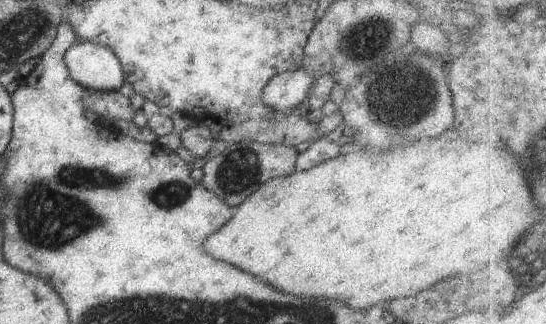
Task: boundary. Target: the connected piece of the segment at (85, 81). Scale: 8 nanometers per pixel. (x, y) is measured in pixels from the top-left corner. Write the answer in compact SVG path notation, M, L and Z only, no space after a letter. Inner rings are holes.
M78 41L64 53L71 79L85 90L119 92L124 75L119 58L111 49Z

